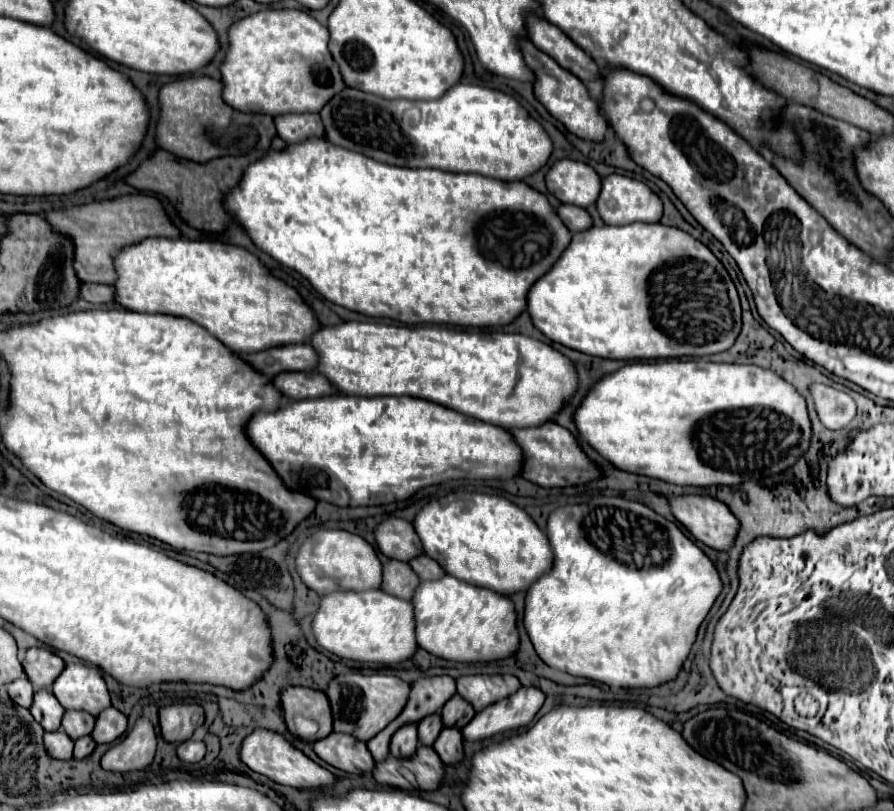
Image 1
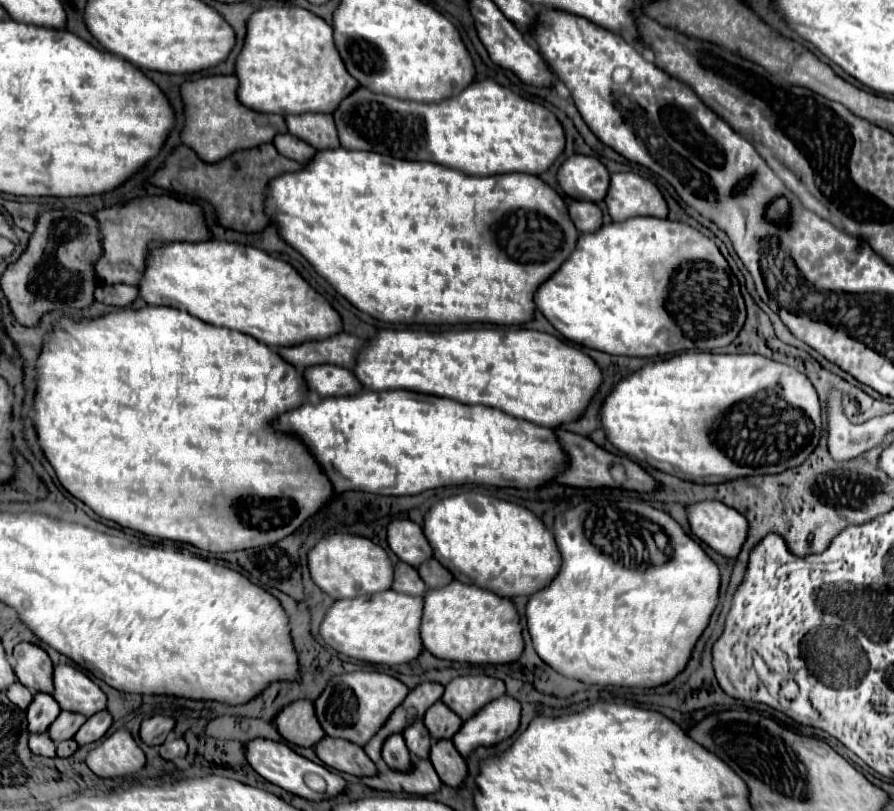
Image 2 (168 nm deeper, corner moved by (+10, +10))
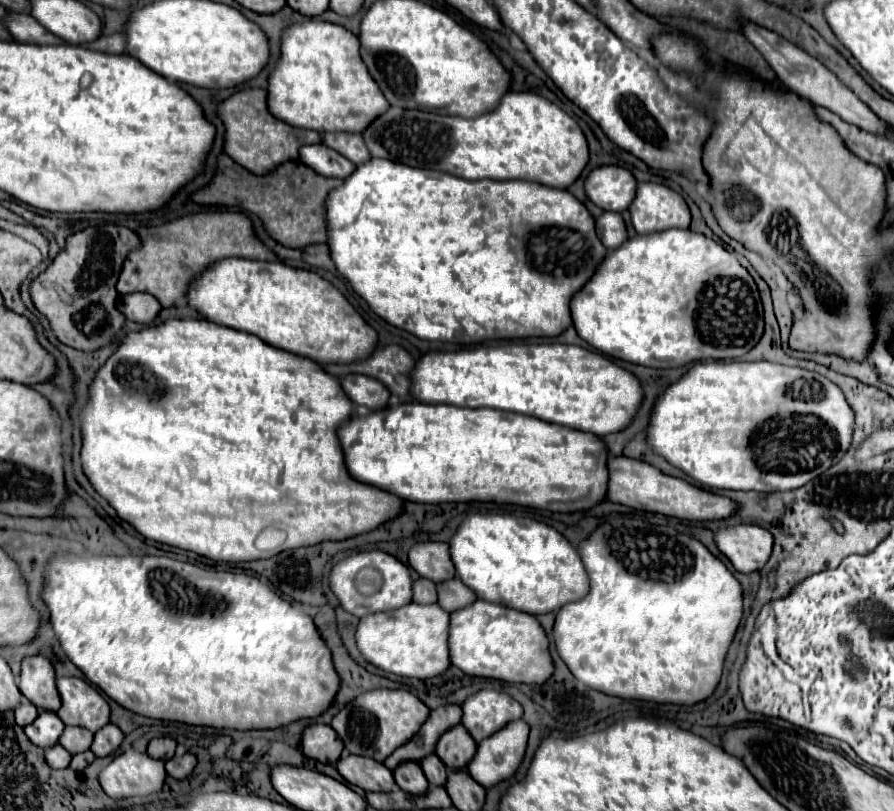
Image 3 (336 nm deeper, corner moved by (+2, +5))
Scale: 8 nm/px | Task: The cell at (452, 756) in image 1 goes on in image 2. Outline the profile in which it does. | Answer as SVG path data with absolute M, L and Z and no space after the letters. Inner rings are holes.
M435 741L431 745L429 759L445 785L451 785L451 787L461 785L461 781L467 775L467 765L463 755L455 749L453 741Z

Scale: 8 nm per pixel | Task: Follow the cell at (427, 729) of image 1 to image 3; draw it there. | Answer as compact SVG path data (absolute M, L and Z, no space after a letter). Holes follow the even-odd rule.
M435 754L423 758L421 760L421 768L423 768L427 780L433 786L445 786L445 782L447 782L447 768L445 768L445 764Z

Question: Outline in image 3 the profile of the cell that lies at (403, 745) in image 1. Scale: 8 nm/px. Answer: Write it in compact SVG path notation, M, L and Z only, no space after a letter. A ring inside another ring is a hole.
M403 762L393 774L399 788L409 794L425 794L425 790L429 788L429 782L417 762Z

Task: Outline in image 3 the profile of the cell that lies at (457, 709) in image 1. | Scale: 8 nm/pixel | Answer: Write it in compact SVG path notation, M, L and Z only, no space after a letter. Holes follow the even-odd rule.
M461 724L445 732L437 742L437 750L435 750L441 762L445 762L445 766L455 772L467 770L475 752L477 752L477 744Z

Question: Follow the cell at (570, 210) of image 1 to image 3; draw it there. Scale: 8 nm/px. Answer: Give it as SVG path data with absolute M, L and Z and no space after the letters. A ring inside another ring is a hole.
M605 212L603 216L599 216L597 218L597 236L601 238L601 242L605 244L607 250L621 246L621 242L625 242L625 238L627 238L627 226L625 226L621 214Z

